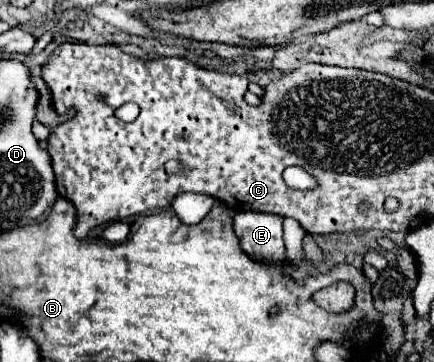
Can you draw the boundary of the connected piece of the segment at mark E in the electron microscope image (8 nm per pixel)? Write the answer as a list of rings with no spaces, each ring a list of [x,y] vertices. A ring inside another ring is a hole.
[[[237,211],[233,219],[235,235],[239,247],[257,261],[263,263],[283,263],[285,245],[283,245],[283,217],[273,213],[257,211]]]

